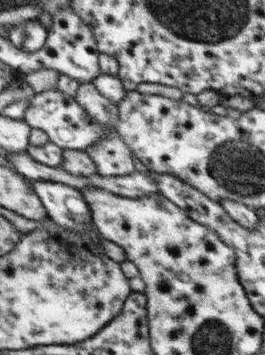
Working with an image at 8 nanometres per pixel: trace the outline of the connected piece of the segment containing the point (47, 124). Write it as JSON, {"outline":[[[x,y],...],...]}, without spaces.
{"outline":[[[58,89],[37,93],[29,101],[23,120],[31,128],[47,133],[48,140],[63,150],[84,151],[103,139],[109,130],[92,120],[91,116],[77,104],[73,96],[61,93]]]}

